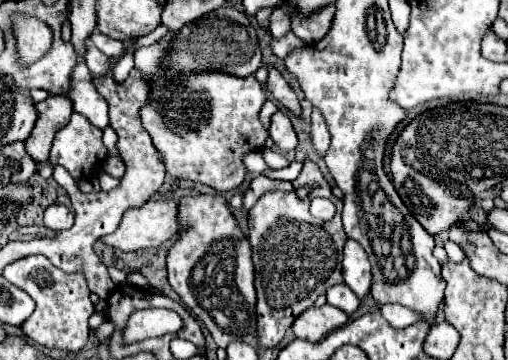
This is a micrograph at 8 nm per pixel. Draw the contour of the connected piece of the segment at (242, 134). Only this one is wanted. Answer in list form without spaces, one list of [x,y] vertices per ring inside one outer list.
[[[169,32],[159,44],[139,48],[135,52],[135,66],[141,72],[147,72],[153,78],[153,90],[151,90],[151,102],[141,108],[141,122],[143,128],[151,134],[153,144],[163,154],[167,172],[177,180],[197,180],[201,184],[207,184],[215,190],[227,192],[235,190],[247,174],[247,168],[243,164],[243,158],[249,152],[263,150],[265,140],[269,138],[267,128],[259,120],[259,110],[263,102],[267,100],[261,84],[255,80],[255,76],[247,78],[235,78],[235,76],[223,76],[223,74],[179,74],[173,78],[163,76],[163,58],[165,48],[173,32]]]

